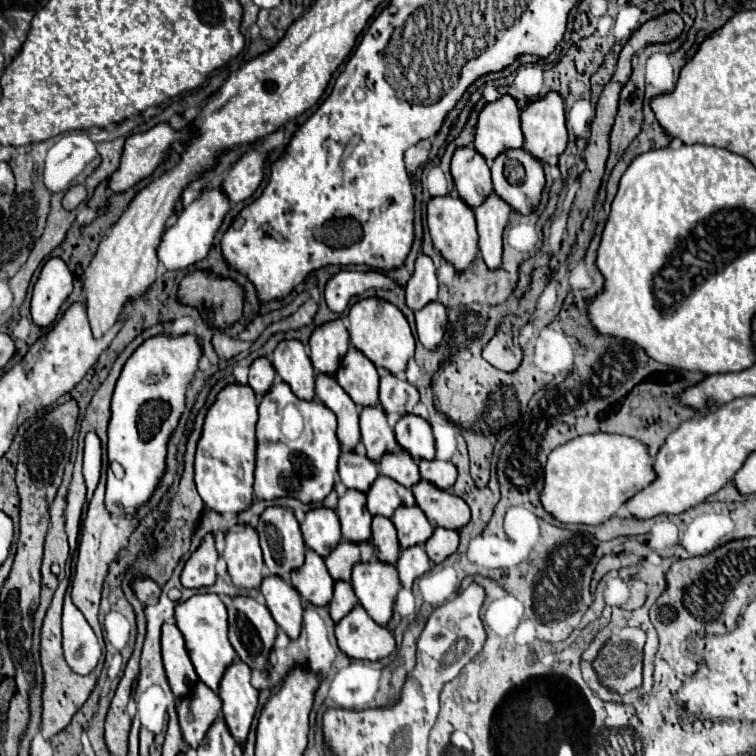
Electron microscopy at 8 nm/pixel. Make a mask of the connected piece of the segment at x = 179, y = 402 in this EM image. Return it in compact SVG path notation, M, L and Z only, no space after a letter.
M159 334L147 342L143 342L133 356L125 362L121 376L115 384L113 400L111 400L111 418L107 428L107 458L109 462L119 462L125 470L123 478L115 478L115 474L107 472L107 492L105 492L105 508L115 518L129 518L125 512L127 508L141 508L145 506L153 492L159 488L165 468L167 468L167 444L171 434L177 430L179 418L185 410L185 392L189 382L193 380L193 374L197 372L197 362L201 358L201 348L197 344L195 336L167 336Z

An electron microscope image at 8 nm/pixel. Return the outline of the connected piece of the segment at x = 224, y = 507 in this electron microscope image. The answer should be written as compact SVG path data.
M229 384L209 408L195 456L195 484L205 506L219 514L239 514L253 504L257 396L249 386Z

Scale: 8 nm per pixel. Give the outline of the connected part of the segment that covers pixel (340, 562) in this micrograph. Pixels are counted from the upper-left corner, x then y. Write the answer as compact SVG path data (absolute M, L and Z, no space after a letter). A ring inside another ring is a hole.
M345 540L325 558L327 570L331 574L331 578L337 580L351 580L351 570L355 564L369 560L373 554L373 546L371 544L361 544L361 548L353 548L353 544L345 544Z

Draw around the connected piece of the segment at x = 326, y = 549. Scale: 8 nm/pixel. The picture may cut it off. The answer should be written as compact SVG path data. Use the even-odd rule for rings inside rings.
M315 508L305 514L301 524L305 546L325 558L339 542L341 542L341 528L337 514L331 508Z

